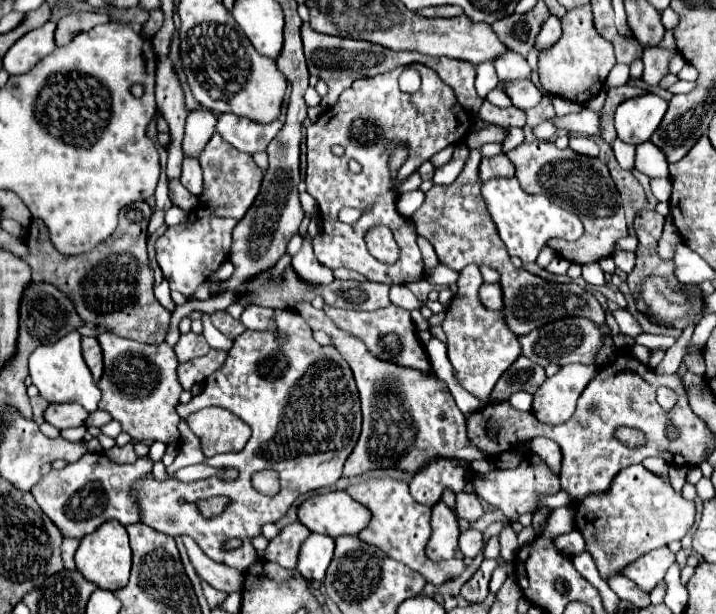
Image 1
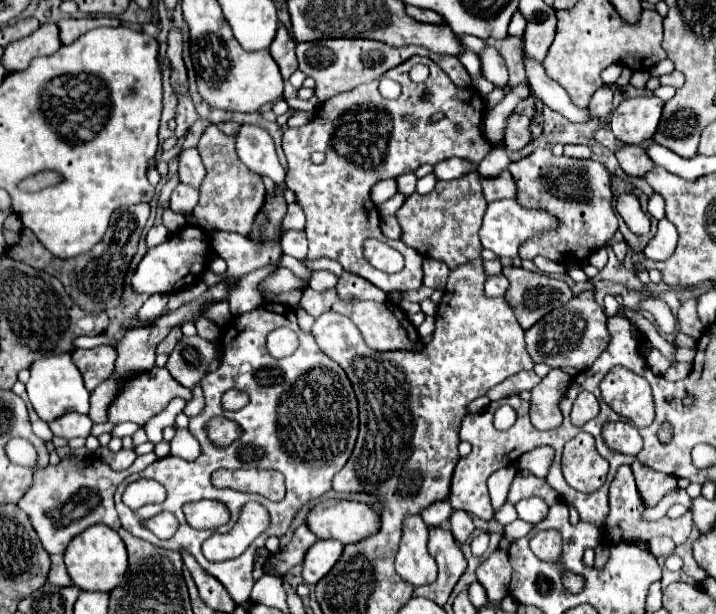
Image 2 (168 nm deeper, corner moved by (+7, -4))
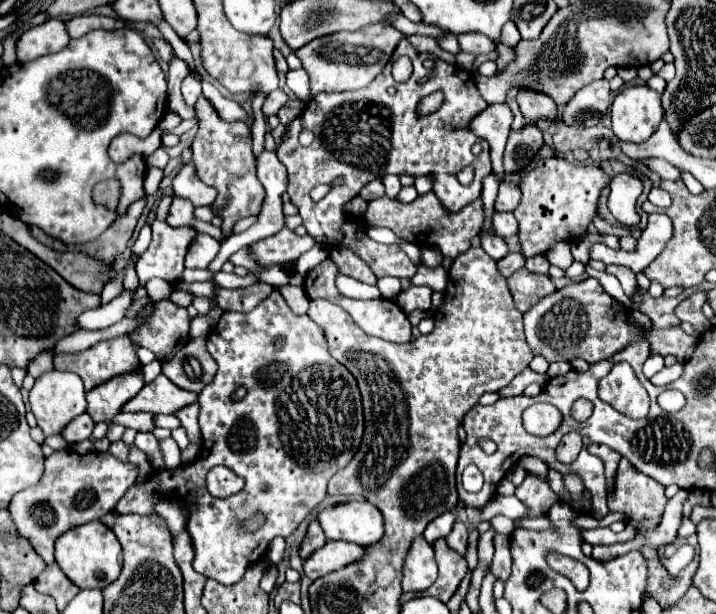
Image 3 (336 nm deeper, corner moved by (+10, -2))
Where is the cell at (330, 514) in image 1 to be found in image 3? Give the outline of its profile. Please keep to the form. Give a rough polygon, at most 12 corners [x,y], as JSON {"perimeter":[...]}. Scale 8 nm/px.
{"perimeter":[[369,501],[319,513],[327,539],[361,547],[385,535],[383,515]]}

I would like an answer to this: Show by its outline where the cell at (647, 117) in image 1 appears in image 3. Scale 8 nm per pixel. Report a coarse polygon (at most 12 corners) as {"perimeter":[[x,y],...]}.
{"perimeter":[[623,89],[611,105],[613,133],[643,143],[661,121],[661,95]]}

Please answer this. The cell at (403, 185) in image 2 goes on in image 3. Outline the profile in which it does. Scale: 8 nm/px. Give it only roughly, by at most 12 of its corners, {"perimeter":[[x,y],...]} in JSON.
{"perimeter":[[385,175],[385,195],[395,199],[401,183],[397,175]]}

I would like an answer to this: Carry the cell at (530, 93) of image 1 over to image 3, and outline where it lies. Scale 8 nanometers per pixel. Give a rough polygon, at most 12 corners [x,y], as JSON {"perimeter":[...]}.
{"perimeter":[[481,33],[457,35],[461,51],[487,55],[493,41]]}

